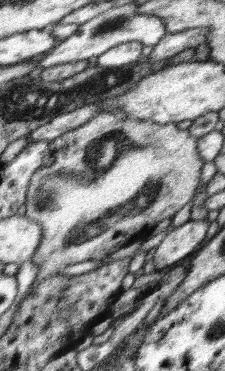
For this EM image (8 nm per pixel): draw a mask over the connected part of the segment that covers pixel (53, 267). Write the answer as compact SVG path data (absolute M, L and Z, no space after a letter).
M117 110L116 112L99 112L91 121L72 129L67 133L59 136L54 141L47 143L48 160L42 164L37 171L33 172L31 181L29 181L26 191L25 209L26 216L31 221L37 221L41 227L44 227L44 241L37 249L32 263L38 265L38 274L34 279L34 283L30 290L23 298L29 297L31 292L50 275L55 275L58 269L68 264L79 263L81 261L89 261L89 259L98 259L103 256L127 246L129 243L138 239L139 234L143 230L151 228L163 219L173 218L175 213L179 211L195 194L195 189L200 182L200 174L204 162L199 156L197 149L198 139L192 137L186 130L178 129L175 124L157 124L151 121L129 120L125 116L125 112Z

